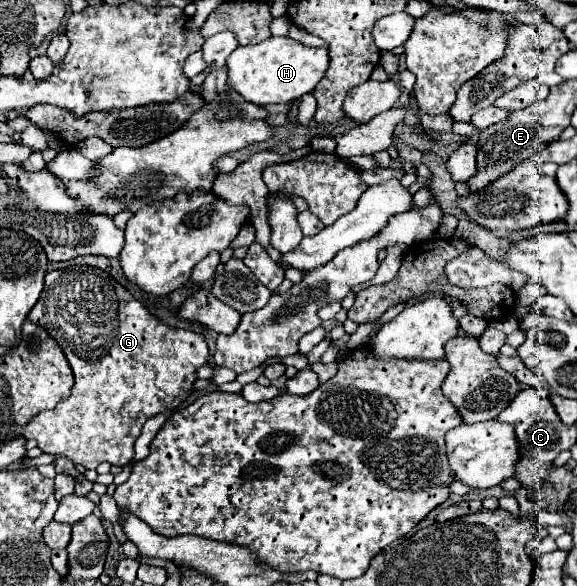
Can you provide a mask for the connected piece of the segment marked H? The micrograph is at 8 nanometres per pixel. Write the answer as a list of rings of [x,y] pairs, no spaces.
[[[269,37],[257,45],[237,47],[227,59],[227,81],[247,101],[255,105],[289,103],[309,93],[325,77],[329,53],[323,47],[307,47],[291,37]]]

